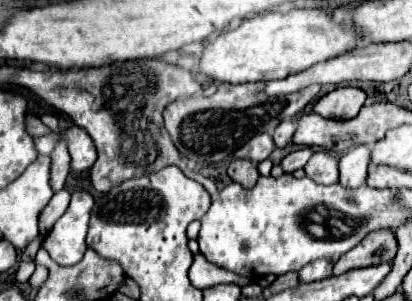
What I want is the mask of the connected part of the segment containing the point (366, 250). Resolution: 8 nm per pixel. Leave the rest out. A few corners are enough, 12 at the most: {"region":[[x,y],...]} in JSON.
{"region":[[392,230],[366,236],[352,252],[340,256],[334,274],[392,262],[396,236]]}

